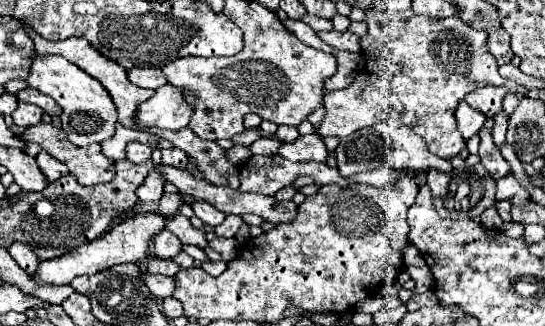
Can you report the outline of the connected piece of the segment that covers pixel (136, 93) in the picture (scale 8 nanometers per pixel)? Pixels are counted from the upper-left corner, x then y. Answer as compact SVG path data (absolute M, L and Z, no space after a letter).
M23 22L23 28L27 30L29 38L33 40L35 44L35 52L39 56L49 56L49 54L59 54L59 56L65 56L69 62L77 64L81 70L85 70L89 76L93 76L95 80L99 80L103 84L103 88L109 90L115 106L117 106L117 112L119 112L119 122L123 126L135 126L135 122L131 120L135 110L139 108L139 104L143 100L147 100L149 96L153 96L153 90L147 90L147 88L141 88L141 86L135 86L129 82L127 78L127 72L123 66L119 66L117 62L111 62L109 58L105 58L103 54L99 54L85 38L65 38L65 40L45 40L45 38L39 38L39 34L35 34L35 30L31 30L27 26L27 22Z

